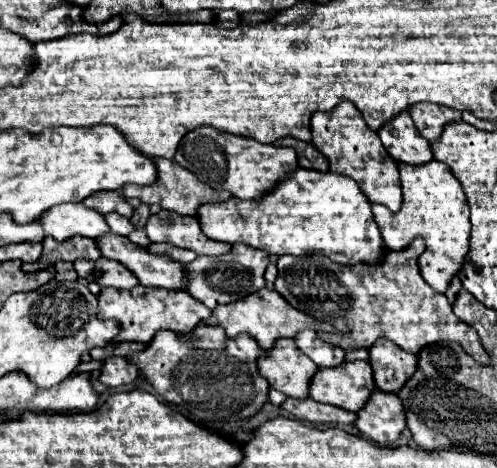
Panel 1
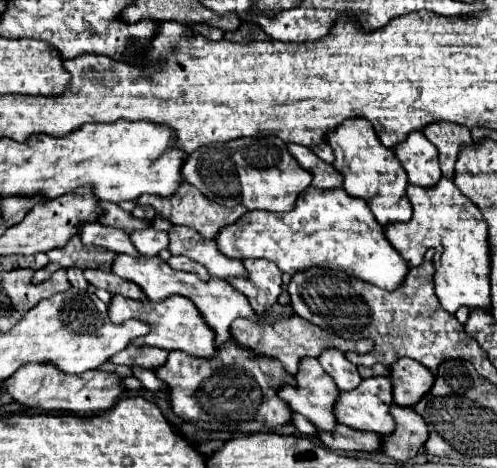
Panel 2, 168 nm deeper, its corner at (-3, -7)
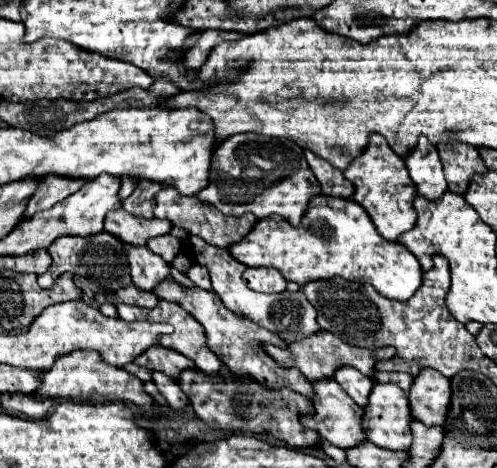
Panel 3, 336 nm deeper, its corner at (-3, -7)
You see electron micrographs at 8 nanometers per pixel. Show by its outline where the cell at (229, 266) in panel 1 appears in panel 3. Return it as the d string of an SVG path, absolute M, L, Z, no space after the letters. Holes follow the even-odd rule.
M260 267L260 271L246 269L242 279L250 289L260 293L282 293L286 289L286 279L280 271L272 271L272 267Z

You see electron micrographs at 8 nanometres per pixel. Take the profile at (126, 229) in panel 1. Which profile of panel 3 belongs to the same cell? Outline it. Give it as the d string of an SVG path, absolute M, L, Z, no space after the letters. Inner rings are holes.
M162 235L160 239L152 239L152 243L148 243L148 249L160 255L164 261L172 263L174 257L180 253L180 241L172 235Z

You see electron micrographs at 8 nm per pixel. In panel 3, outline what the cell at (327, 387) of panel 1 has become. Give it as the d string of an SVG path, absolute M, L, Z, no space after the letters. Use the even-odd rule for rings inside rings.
M376 383L372 395L368 399L368 407L364 409L364 427L368 441L382 449L390 451L408 451L412 447L412 433L410 433L410 401L406 393L396 383Z

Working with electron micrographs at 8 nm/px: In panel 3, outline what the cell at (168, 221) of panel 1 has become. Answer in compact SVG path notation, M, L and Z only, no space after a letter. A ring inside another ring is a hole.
M190 237L188 243L190 243L190 249L192 249L194 261L210 269L212 289L218 293L218 297L222 299L226 309L230 309L232 313L258 323L260 327L264 327L264 329L276 333L278 337L282 337L286 343L302 341L302 339L314 335L314 333L322 331L322 327L316 321L316 309L306 299L306 295L302 291L296 291L296 293L282 291L282 293L276 293L276 295L256 293L256 291L248 289L246 283L242 281L242 273L244 273L246 267L240 261L236 261L230 255L230 251L220 251L218 247L208 247L208 243L204 243L198 237Z

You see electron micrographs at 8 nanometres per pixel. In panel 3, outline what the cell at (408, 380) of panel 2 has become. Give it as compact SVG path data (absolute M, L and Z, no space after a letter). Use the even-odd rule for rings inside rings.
M424 369L408 393L412 417L428 427L444 425L448 419L452 389L450 379L434 369Z

